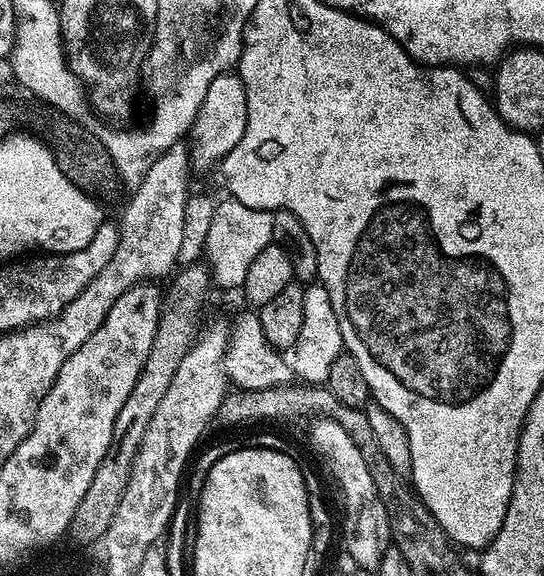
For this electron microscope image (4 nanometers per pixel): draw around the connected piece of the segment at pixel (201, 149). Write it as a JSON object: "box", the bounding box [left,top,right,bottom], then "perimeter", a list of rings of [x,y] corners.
{"box":[189,71,247,173],"perimeter":[[[228,71],[217,75],[213,83],[209,83],[209,91],[205,91],[205,99],[201,102],[201,111],[197,111],[197,119],[189,134],[189,165],[192,170],[207,173],[216,168],[217,163],[241,143],[241,135],[245,135],[247,126],[247,92],[243,81],[234,72]]]}

